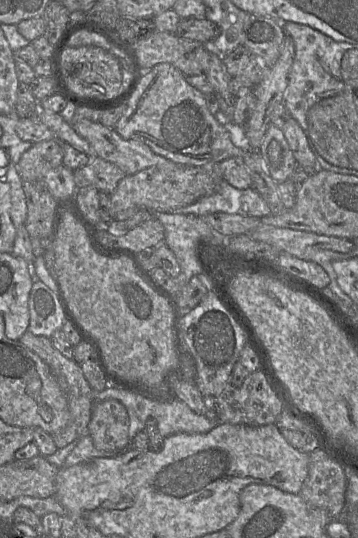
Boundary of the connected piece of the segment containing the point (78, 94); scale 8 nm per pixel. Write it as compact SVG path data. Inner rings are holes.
M95 46L67 47L60 57L61 76L68 92L80 100L107 103L122 92L122 72L118 60L108 51Z

